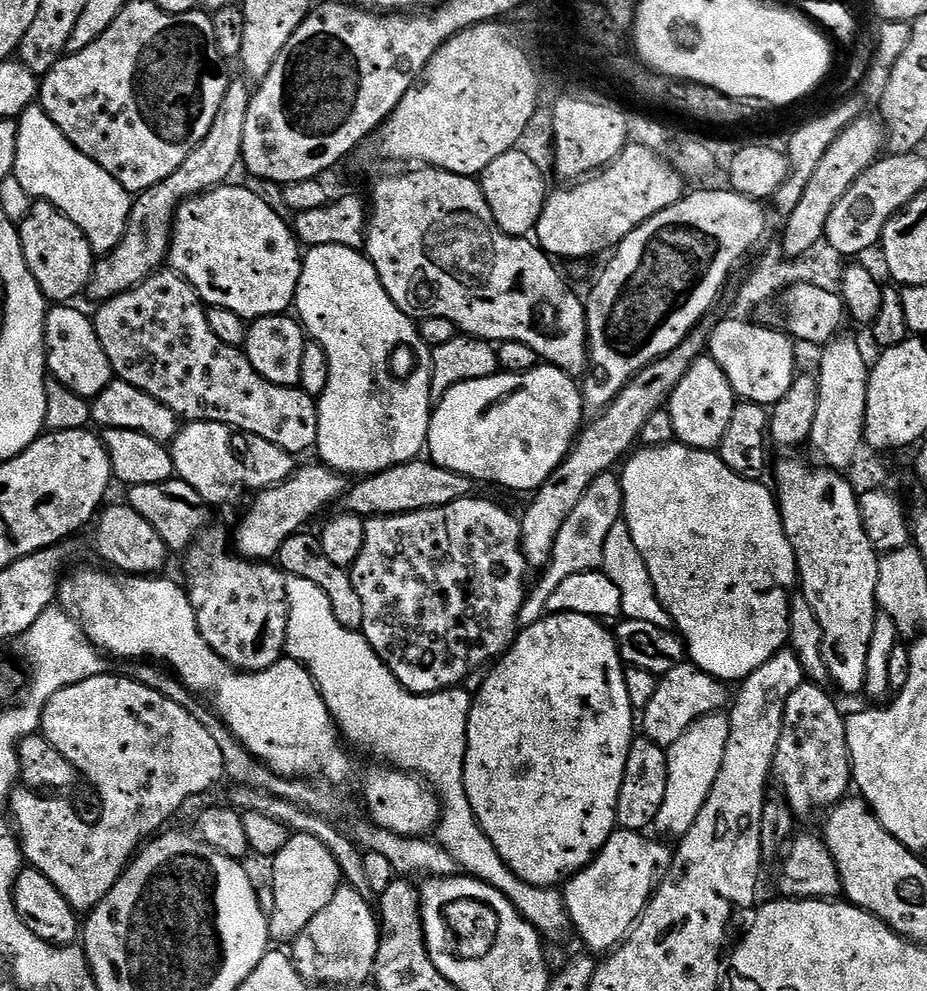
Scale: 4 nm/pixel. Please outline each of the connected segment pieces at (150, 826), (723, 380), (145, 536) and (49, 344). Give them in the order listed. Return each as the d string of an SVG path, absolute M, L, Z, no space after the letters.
M112 675L86 678L58 690L58 694L46 702L40 723L40 732L45 739L76 768L81 777L85 776L96 787L96 796L104 811L100 821L91 824L66 801L47 800L47 795L25 786L13 788L8 798L10 823L20 842L23 859L58 886L58 894L70 902L77 914L91 912L100 905L102 898L106 898L106 894L110 894L145 838L155 837L187 800L210 791L219 780L225 779L222 753L217 743L210 732L187 712L185 705L170 702L170 698L158 694L158 690L150 690L150 686L138 682L131 675Z
M707 354L698 357L686 378L678 382L666 405L670 418L674 418L676 440L697 450L719 449L720 439L726 434L726 426L730 426L730 414L734 414L737 403L738 397L726 374L722 374L722 366L718 366Z
M126 502L110 504L95 517L96 533L92 536L97 554L109 564L105 565L117 573L129 576L163 573L164 563L170 557L170 549L162 542L162 538L158 538L158 530L154 530L154 526L150 526L150 522L146 522L146 518L139 516Z
M52 306L48 309L48 316L44 320L47 371L51 379L62 382L62 386L74 390L74 394L95 398L114 379L112 363L110 358L106 358L106 350L102 350L102 342L98 342L93 317L72 307L76 306Z

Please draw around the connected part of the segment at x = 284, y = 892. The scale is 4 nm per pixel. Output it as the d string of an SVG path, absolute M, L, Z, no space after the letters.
M289 835L286 846L271 861L272 899L270 901L270 915L268 916L268 934L273 941L285 940L291 942L296 939L306 926L310 926L310 918L319 914L334 898L337 888L341 887L342 877L338 862L334 862L334 854L318 842L318 838Z

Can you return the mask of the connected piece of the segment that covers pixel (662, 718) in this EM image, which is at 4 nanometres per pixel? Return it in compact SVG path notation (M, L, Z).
M685 662L674 666L674 670L657 679L654 698L650 698L650 706L642 709L643 735L666 750L671 748L674 742L678 742L678 738L682 738L682 734L686 734L691 724L721 711L729 703L730 692L728 696L724 688L727 688L725 681L716 680L694 663Z

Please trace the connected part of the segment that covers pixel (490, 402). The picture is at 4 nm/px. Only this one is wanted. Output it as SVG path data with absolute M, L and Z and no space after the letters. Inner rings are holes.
M541 363L529 372L505 372L454 386L433 407L426 452L432 463L468 476L473 482L485 480L512 492L532 494L564 461L585 416L584 396L577 381L553 364Z

